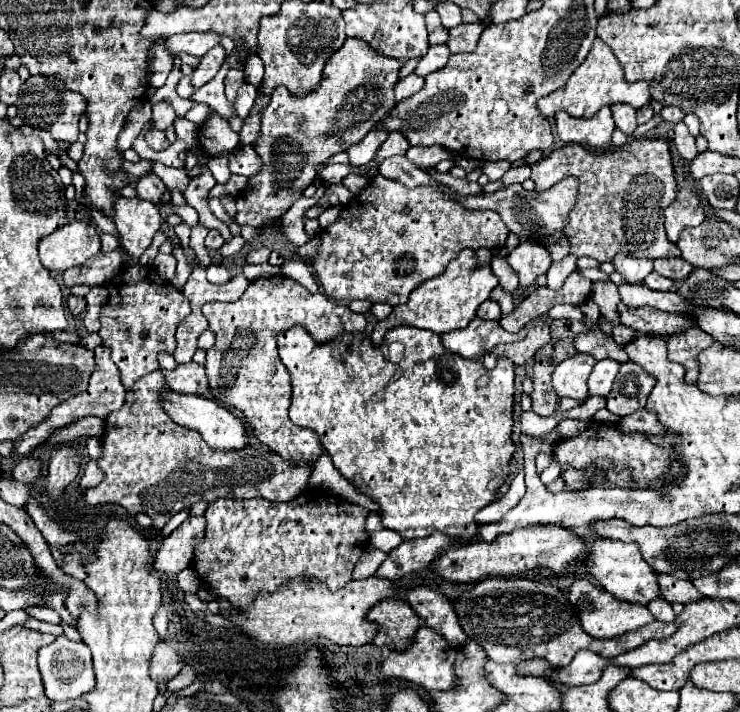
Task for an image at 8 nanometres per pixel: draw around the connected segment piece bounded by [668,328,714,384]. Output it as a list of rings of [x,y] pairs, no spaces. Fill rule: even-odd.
[[[692,328],[668,338],[668,358],[682,364],[686,368],[686,380],[698,382],[700,368],[698,368],[698,354],[714,344],[714,338],[708,336],[704,330]]]

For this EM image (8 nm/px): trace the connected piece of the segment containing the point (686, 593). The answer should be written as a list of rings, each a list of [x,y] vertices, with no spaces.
[[[660,574],[660,590],[662,590],[662,598],[666,602],[680,602],[680,604],[688,604],[688,602],[698,602],[704,596],[696,590],[696,586],[688,580],[678,580],[672,578],[668,574]]]

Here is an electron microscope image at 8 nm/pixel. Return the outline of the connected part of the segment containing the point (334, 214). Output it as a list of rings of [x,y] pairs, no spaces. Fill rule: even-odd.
[[[338,204],[338,206],[330,206],[330,208],[326,208],[320,216],[318,216],[318,222],[320,222],[320,228],[322,230],[326,230],[338,216],[340,216],[340,212],[342,212],[342,206]]]

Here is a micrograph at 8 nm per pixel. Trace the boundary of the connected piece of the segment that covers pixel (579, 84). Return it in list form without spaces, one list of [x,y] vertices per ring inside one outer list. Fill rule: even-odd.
[[[600,40],[594,42],[590,54],[580,64],[580,68],[570,76],[564,88],[540,98],[538,110],[546,120],[552,120],[558,110],[566,110],[574,118],[592,118],[602,106],[614,106],[614,104],[630,104],[632,108],[642,108],[650,102],[648,94],[648,82],[624,82],[624,72],[620,70],[612,50],[608,50]]]

